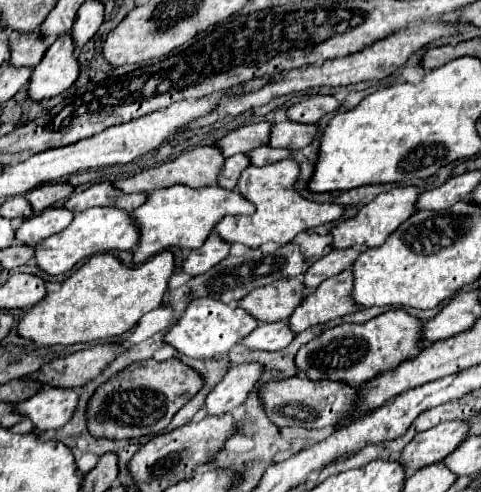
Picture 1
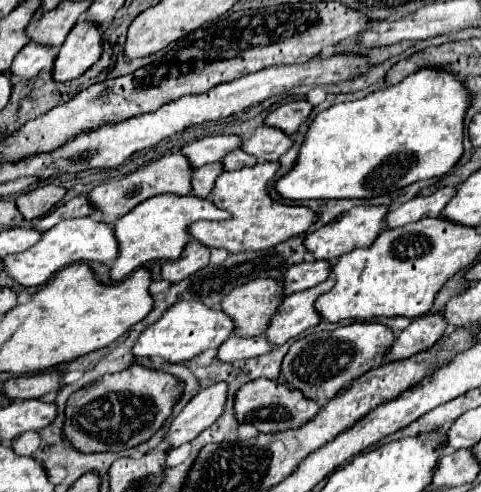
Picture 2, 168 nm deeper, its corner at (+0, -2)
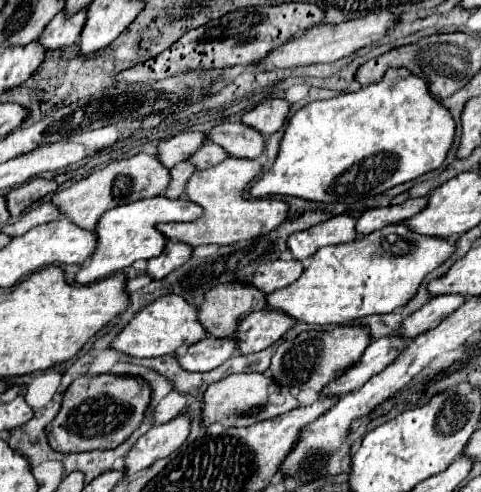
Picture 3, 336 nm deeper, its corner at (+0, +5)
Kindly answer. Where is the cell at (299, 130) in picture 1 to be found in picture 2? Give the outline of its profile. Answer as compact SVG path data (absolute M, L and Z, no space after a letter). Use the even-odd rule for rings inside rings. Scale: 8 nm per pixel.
M260 126L254 130L250 138L242 142L242 150L256 156L258 162L274 162L278 160L288 148L292 146L292 140L284 134L278 132L278 128L268 128Z

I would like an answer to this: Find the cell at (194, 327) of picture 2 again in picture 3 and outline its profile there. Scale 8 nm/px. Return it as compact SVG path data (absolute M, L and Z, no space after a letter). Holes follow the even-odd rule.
M164 295L158 301L154 301L152 305L144 307L144 311L140 311L120 333L118 337L112 341L114 349L124 351L126 355L132 357L160 357L160 355L172 355L176 353L180 347L190 347L196 341L202 341L208 333L202 327L202 323L198 321L198 313L200 309L196 309L196 305L186 303L184 297L178 295Z

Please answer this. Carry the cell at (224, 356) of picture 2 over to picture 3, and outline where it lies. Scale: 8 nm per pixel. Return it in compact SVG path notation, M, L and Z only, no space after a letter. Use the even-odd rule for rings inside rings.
M206 335L204 341L198 341L196 345L188 347L188 351L182 357L178 357L178 361L186 371L210 371L222 365L228 357L232 357L232 353L236 353L236 343L236 337L218 339Z

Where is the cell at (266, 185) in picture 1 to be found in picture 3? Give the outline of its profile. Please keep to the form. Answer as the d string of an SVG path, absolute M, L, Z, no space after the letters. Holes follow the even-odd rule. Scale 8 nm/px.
M230 157L228 161L222 161L220 165L214 165L212 169L204 169L192 175L192 181L188 181L186 195L190 201L204 207L204 215L190 223L164 223L160 225L160 231L166 237L174 237L178 241L184 241L188 245L230 245L246 239L254 239L258 235L270 233L276 229L284 219L288 219L290 205L286 201L278 199L248 199L244 197L246 187L252 183L256 175L262 173L262 165L252 159L236 159Z

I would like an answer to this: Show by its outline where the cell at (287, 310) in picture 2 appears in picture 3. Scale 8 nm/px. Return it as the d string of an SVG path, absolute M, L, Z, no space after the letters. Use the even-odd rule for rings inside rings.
M262 309L246 315L236 331L236 339L240 341L240 353L256 353L270 347L294 325L296 319L280 313L278 309Z

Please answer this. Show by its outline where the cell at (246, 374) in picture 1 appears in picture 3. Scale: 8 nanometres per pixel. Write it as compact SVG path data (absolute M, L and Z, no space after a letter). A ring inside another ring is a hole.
M188 413L176 415L174 419L152 427L146 435L142 435L136 445L128 451L126 459L126 475L132 475L158 459L168 457L172 451L176 451L190 435L192 419Z

